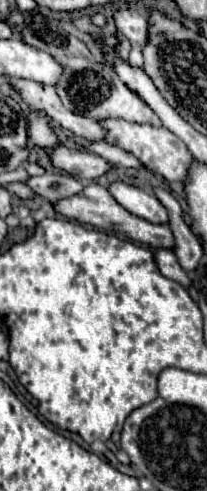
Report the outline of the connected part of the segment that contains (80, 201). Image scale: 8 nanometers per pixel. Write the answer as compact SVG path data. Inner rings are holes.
M92 182L88 184L80 194L72 196L72 198L66 198L66 200L60 200L54 204L56 212L64 214L66 218L70 220L76 220L80 224L90 224L94 228L100 228L100 230L106 230L106 232L120 232L124 234L126 238L130 240L136 240L136 242L142 242L154 250L158 248L166 248L166 250L174 250L174 234L170 230L168 224L152 224L148 220L142 220L138 216L132 216L128 210L124 210L108 192L108 188Z

